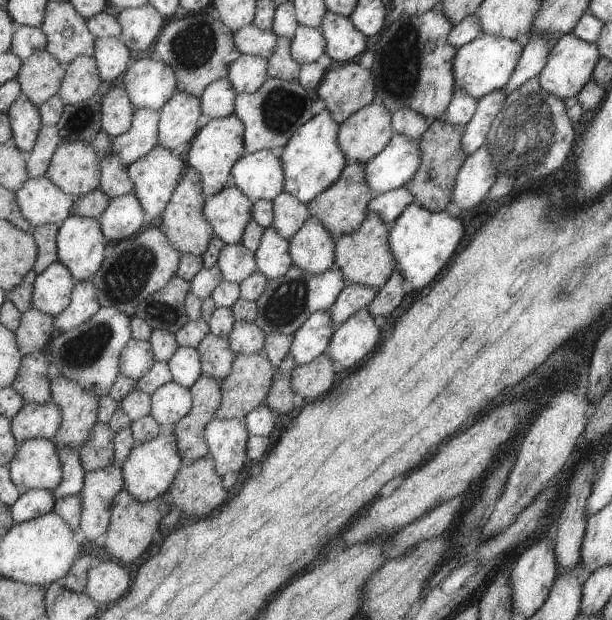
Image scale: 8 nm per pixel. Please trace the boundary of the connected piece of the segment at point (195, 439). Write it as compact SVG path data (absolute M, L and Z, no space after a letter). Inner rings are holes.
M204 374L191 390L193 411L171 430L178 437L178 447L185 464L194 463L210 455L206 429L217 418L218 409L222 405L223 380Z

